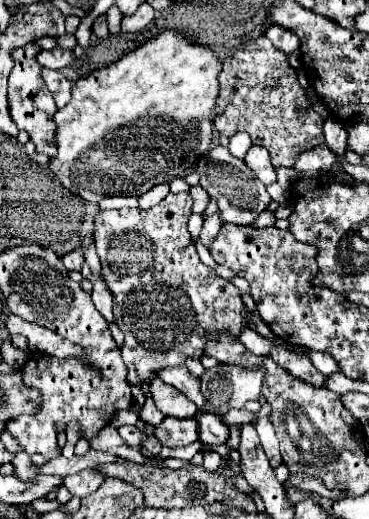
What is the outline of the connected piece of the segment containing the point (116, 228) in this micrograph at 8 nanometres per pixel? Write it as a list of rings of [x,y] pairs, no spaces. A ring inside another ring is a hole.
[[[190,192],[168,194],[158,206],[150,210],[122,208],[100,210],[94,218],[94,246],[102,264],[102,280],[114,296],[114,320],[124,332],[122,358],[128,368],[128,384],[142,388],[158,376],[162,368],[184,366],[188,358],[200,360],[206,342],[226,332],[238,338],[248,324],[248,308],[242,302],[240,290],[228,280],[220,278],[212,268],[202,264],[196,246],[186,230],[186,222],[192,214]]]

